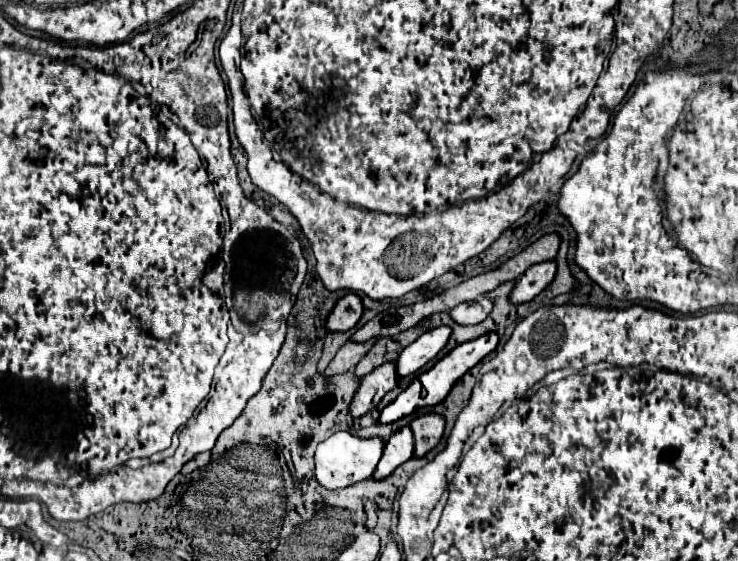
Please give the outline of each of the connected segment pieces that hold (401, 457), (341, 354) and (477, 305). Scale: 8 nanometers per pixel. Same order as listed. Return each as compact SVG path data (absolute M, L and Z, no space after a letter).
M404 426L400 430L396 430L390 440L384 446L382 458L374 470L374 480L384 480L388 478L400 464L404 464L406 460L412 458L414 452L414 438L410 434L410 428Z
M346 342L334 356L334 360L328 364L328 368L324 370L324 376L330 378L334 374L344 374L344 372L350 372L358 362L360 358L372 348L374 342Z
M482 296L482 298L474 300L474 302L458 304L458 306L452 308L448 314L450 314L450 318L452 318L456 324L460 324L460 326L470 326L470 324L482 322L482 320L490 314L490 310L492 310L492 302L490 302L486 296Z

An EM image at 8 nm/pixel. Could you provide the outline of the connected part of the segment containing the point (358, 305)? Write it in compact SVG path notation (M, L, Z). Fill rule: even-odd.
M346 294L340 298L330 312L326 320L326 330L328 332L348 332L356 326L356 322L362 316L362 302L356 294Z

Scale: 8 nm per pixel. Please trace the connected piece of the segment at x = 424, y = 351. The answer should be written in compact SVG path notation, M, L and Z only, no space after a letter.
M440 326L440 328L432 328L428 332L424 332L422 336L418 336L418 340L414 340L410 346L406 346L398 358L396 358L396 376L404 378L410 376L414 372L418 372L424 364L428 364L448 342L450 338L450 328L448 326Z

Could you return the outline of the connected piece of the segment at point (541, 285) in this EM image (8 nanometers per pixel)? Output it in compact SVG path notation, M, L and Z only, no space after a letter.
M540 262L538 266L530 266L530 270L526 270L526 274L522 274L520 280L516 280L512 292L510 292L510 302L512 304L524 304L530 302L532 298L536 298L554 278L556 274L556 262Z

